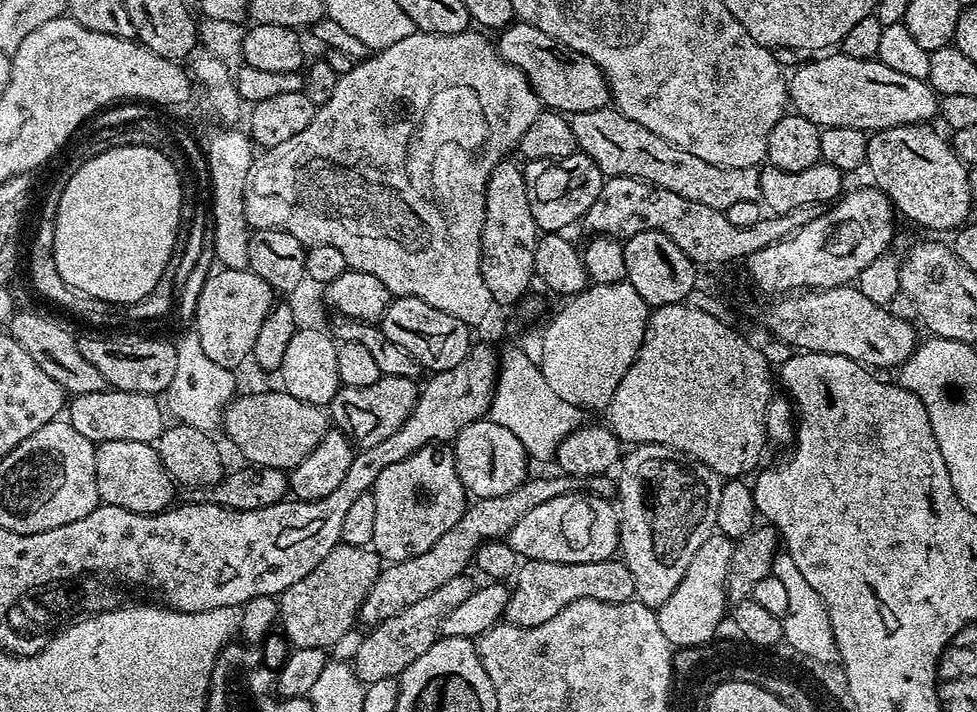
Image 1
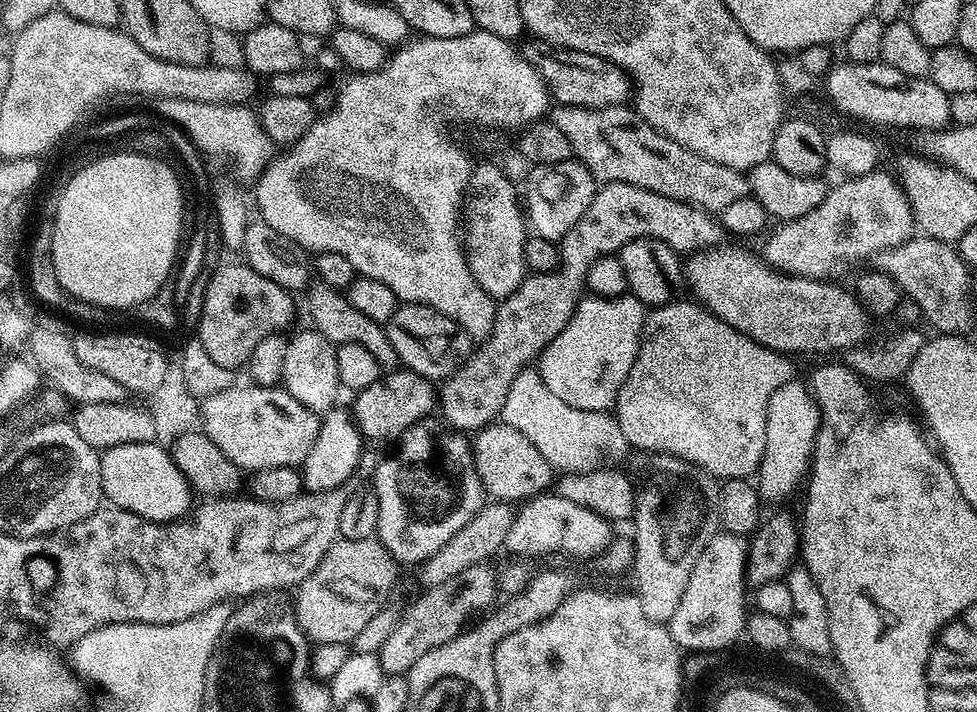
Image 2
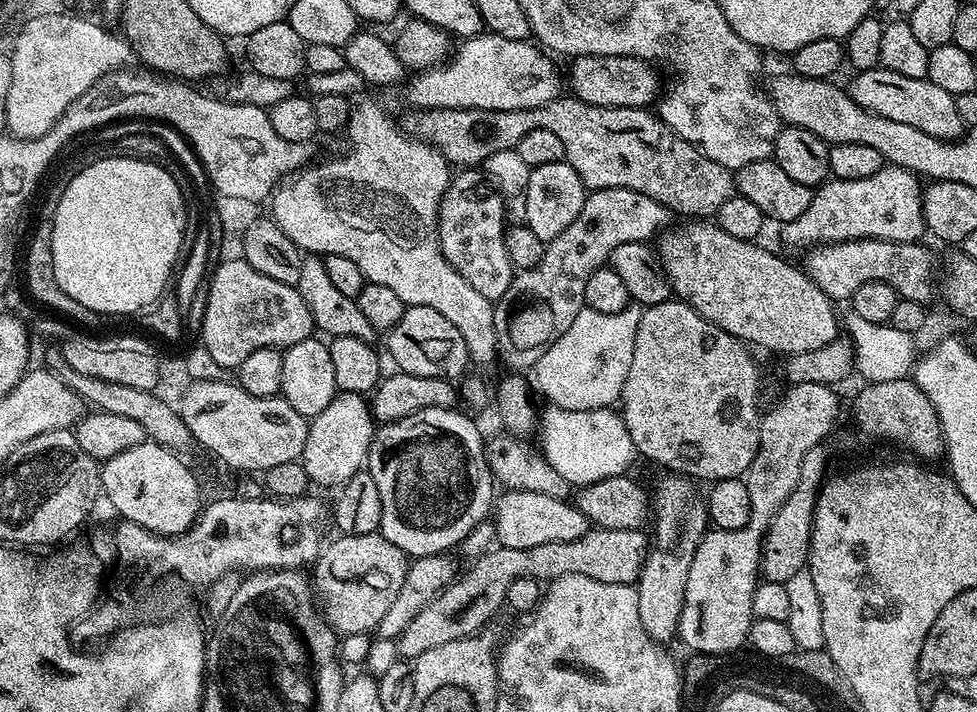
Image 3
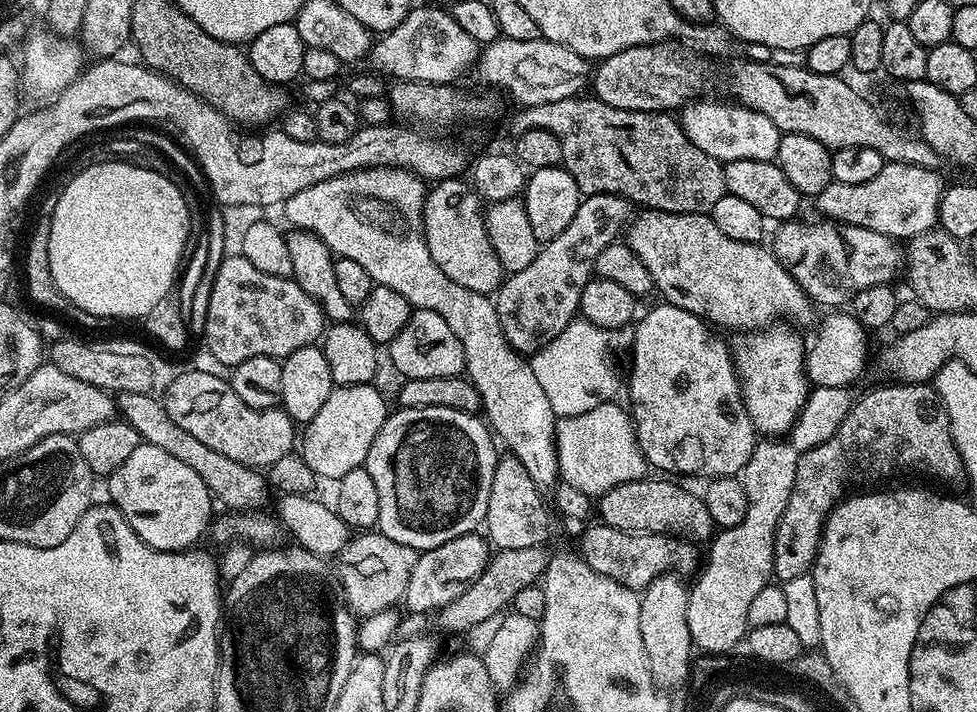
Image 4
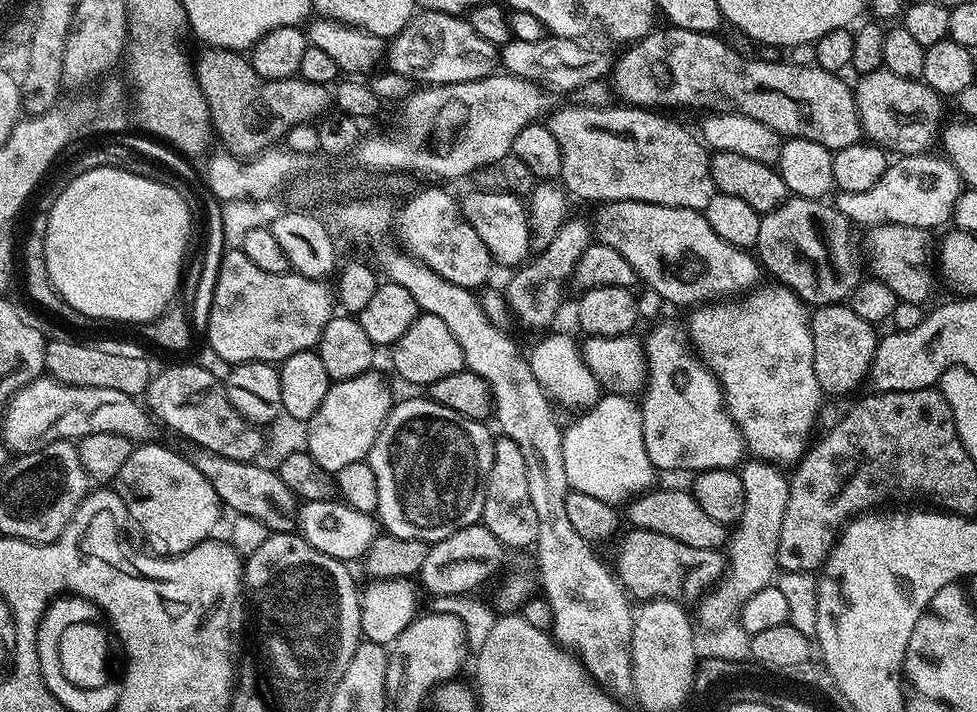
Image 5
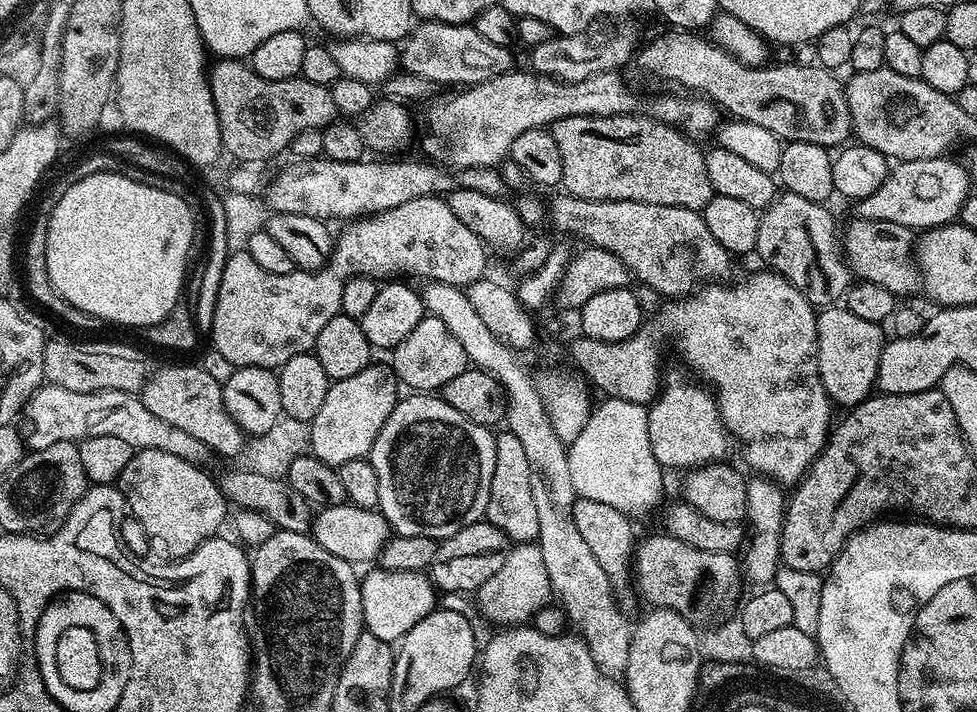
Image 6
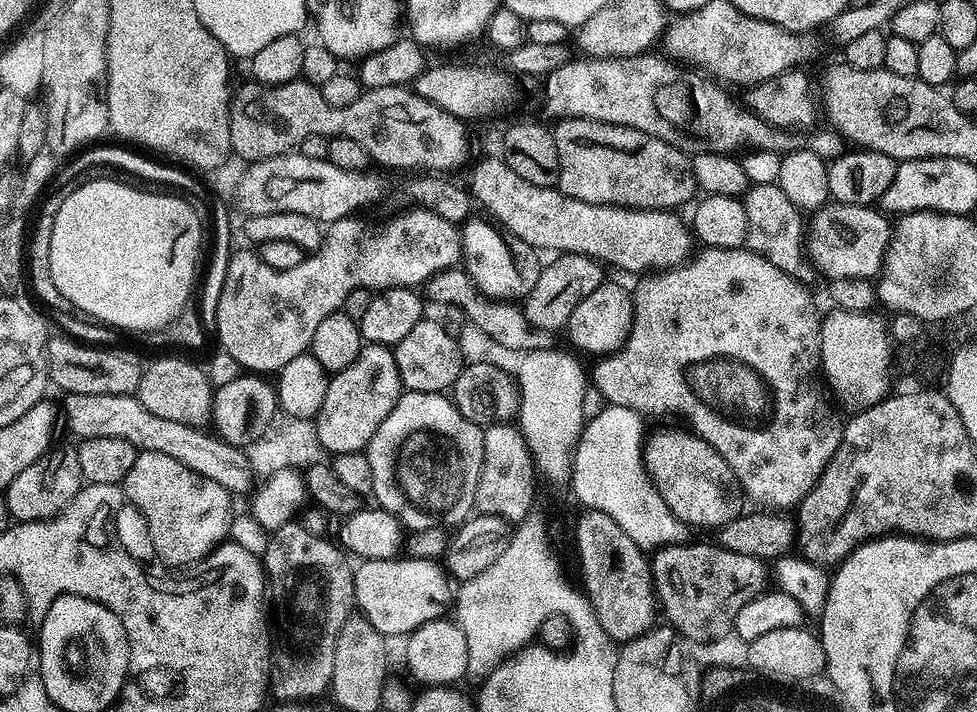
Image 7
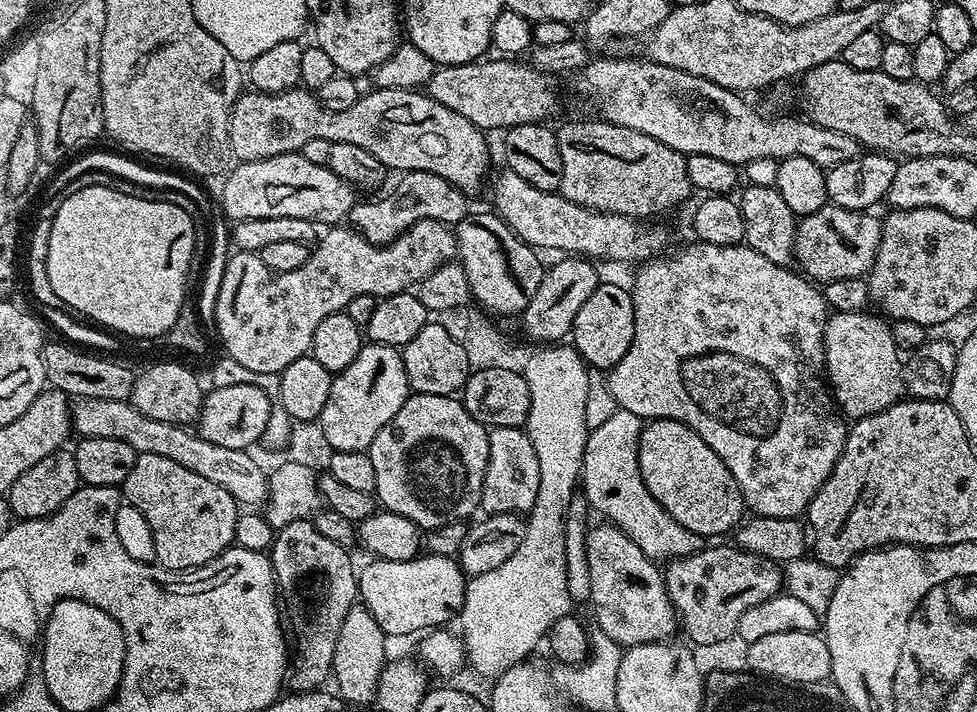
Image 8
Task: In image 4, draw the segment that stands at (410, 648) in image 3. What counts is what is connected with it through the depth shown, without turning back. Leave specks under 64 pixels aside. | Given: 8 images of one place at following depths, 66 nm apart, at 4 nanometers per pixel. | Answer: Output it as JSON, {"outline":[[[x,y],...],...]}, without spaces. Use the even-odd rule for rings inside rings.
{"outline":[[[596,522],[596,525],[593,528],[588,528],[584,533],[580,536],[580,548],[578,547],[578,555],[580,555],[583,560],[586,562],[586,566],[590,566],[590,570],[594,570],[598,574],[602,574],[603,576],[609,576],[614,582],[618,582],[622,586],[626,586],[627,588],[633,590],[643,590],[648,587],[648,583],[654,578],[658,578],[659,576],[665,574],[685,574],[684,572],[692,572],[695,573],[698,568],[698,560],[696,564],[696,548],[697,545],[695,543],[689,542],[684,538],[677,538],[675,536],[667,535],[663,532],[619,532],[618,530],[614,530],[609,526],[609,524],[603,522]],[[544,544],[499,549],[489,559],[486,570],[482,570],[482,574],[478,574],[478,578],[474,578],[474,582],[470,582],[470,586],[466,586],[466,590],[458,594],[458,598],[454,598],[445,608],[435,613],[435,627],[440,627],[444,632],[467,634],[478,622],[483,622],[495,612],[504,612],[511,605],[518,590],[541,583],[550,559],[550,552],[546,549]]]}

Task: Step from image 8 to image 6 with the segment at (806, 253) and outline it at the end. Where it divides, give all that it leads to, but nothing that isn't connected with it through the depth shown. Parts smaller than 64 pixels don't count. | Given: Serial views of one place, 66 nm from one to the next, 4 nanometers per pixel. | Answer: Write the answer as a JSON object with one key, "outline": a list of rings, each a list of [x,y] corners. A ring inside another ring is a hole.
{"outline":[[[852,218],[848,229],[842,232],[842,247],[845,257],[855,275],[861,280],[869,280],[875,284],[886,286],[897,298],[908,298],[918,288],[918,273],[914,259],[914,232],[906,226],[898,226],[898,222],[882,222],[881,220],[862,220]]]}

